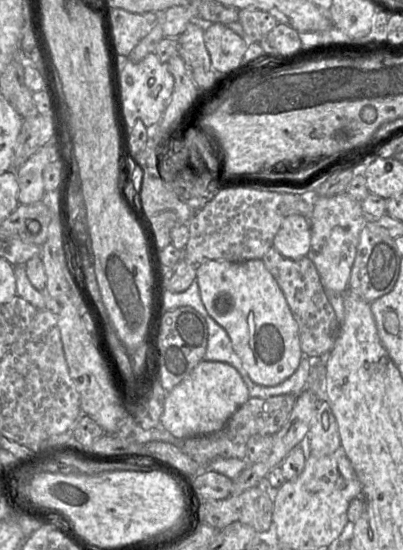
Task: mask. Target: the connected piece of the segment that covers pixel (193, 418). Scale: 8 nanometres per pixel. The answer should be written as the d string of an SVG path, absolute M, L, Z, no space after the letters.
M203 360L167 394L160 425L177 439L212 434L220 431L249 398L248 388L234 367Z

